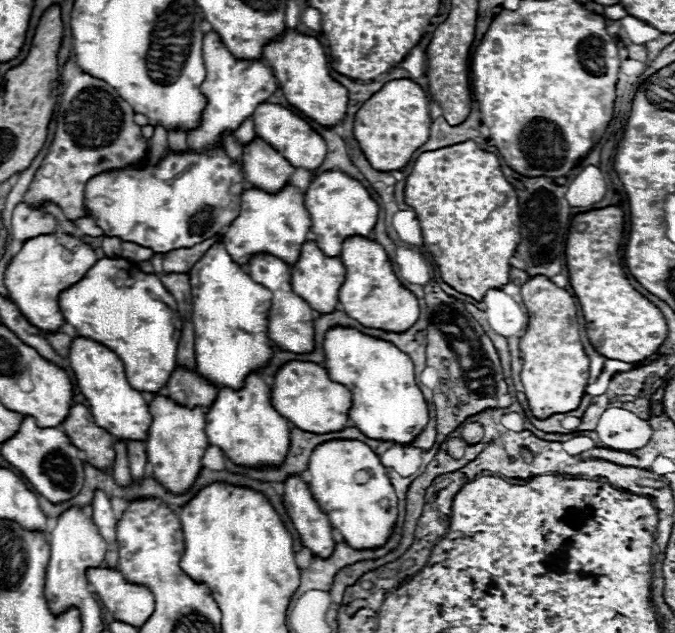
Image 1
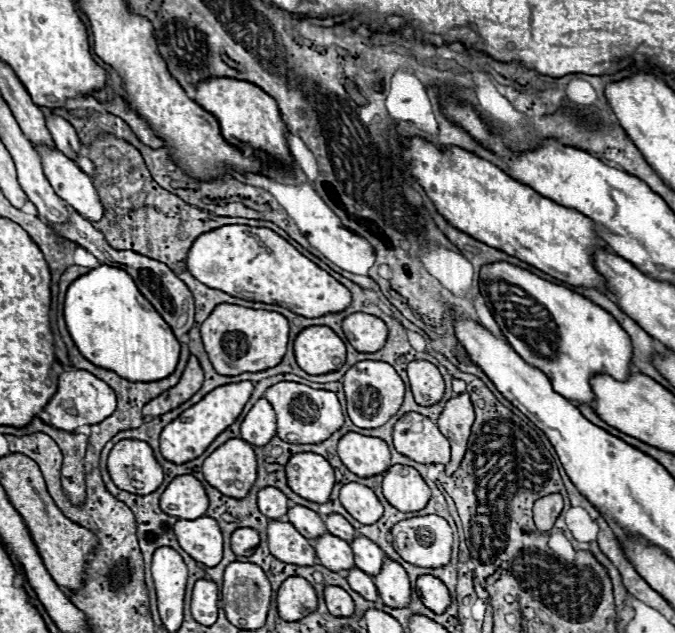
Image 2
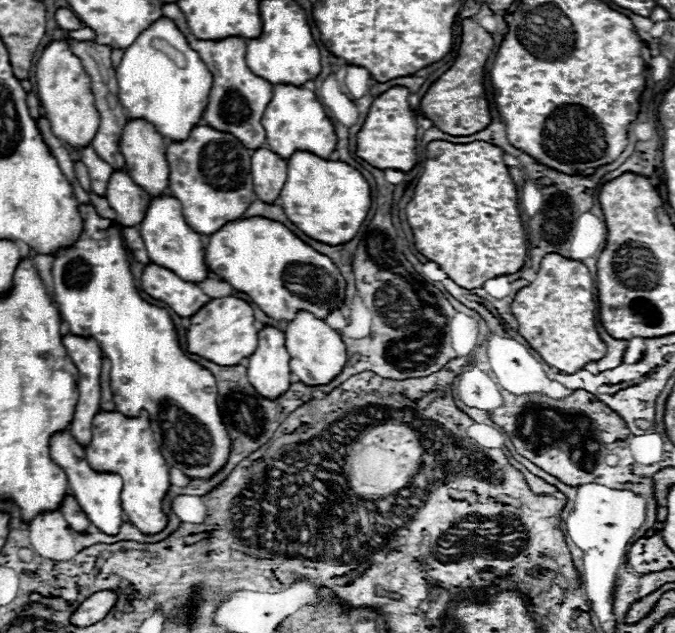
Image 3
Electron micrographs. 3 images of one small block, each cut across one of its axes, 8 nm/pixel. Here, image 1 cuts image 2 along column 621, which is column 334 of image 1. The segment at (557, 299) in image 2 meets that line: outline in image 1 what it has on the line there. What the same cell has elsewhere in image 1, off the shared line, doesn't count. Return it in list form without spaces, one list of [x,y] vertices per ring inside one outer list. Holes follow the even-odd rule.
[[[340,326],[330,328],[324,334],[324,368],[330,380],[344,384],[352,392],[352,408],[348,412],[350,422],[368,438],[410,444],[428,424],[428,406],[414,380],[414,364],[394,344],[362,334],[356,328],[340,328]]]

